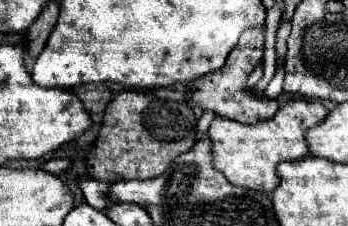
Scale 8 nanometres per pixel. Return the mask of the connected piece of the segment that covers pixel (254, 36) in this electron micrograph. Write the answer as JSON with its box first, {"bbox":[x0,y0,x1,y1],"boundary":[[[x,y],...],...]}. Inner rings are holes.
{"bbox":[190,27,280,125],"boundary":[[[264,27],[244,31],[242,39],[234,47],[234,51],[230,51],[230,55],[228,55],[226,67],[222,67],[222,71],[218,71],[218,73],[214,71],[210,75],[204,75],[204,77],[200,77],[198,81],[192,83],[192,89],[190,89],[192,97],[190,99],[194,99],[204,111],[210,109],[218,117],[232,119],[232,121],[246,123],[246,125],[274,117],[278,107],[280,107],[280,101],[268,99],[266,95],[254,95],[254,89],[246,85],[250,73],[262,61],[262,47],[264,47]]]}

